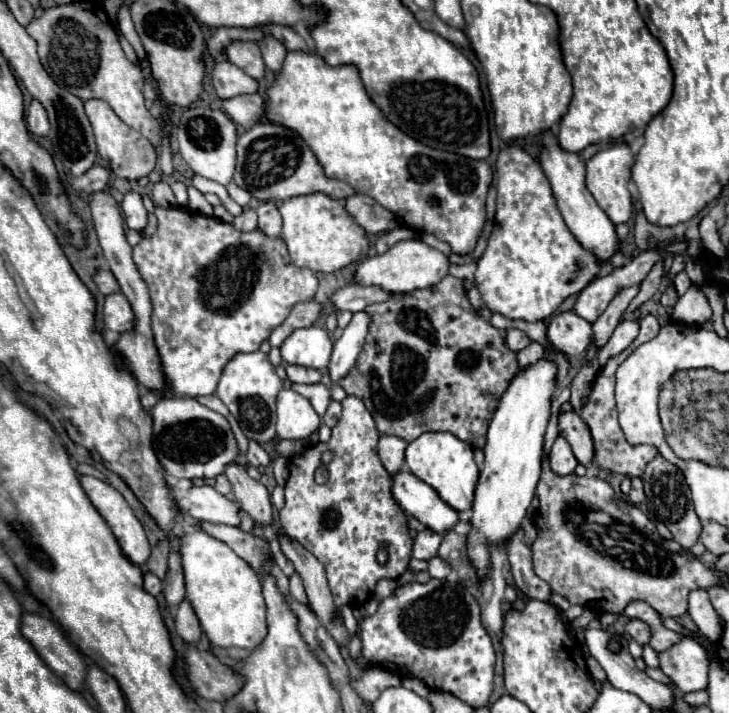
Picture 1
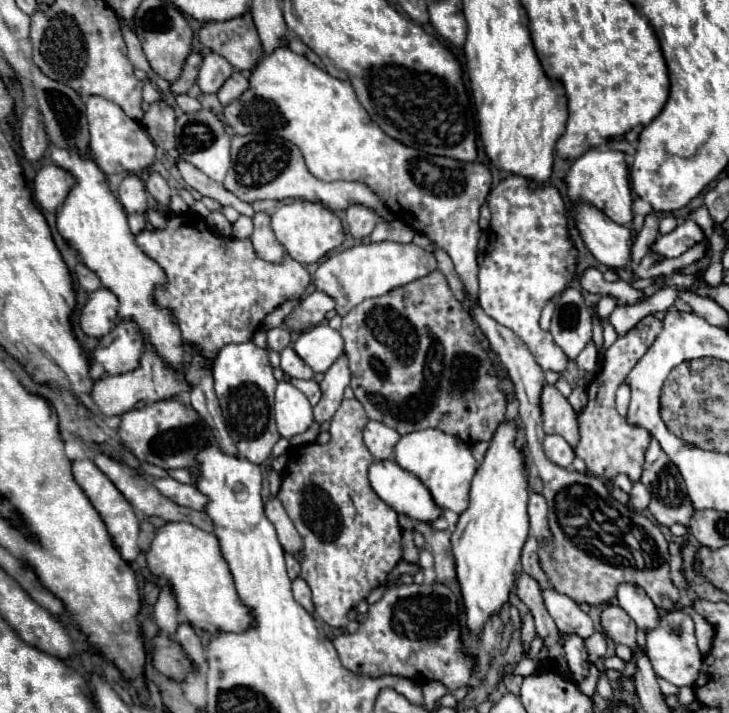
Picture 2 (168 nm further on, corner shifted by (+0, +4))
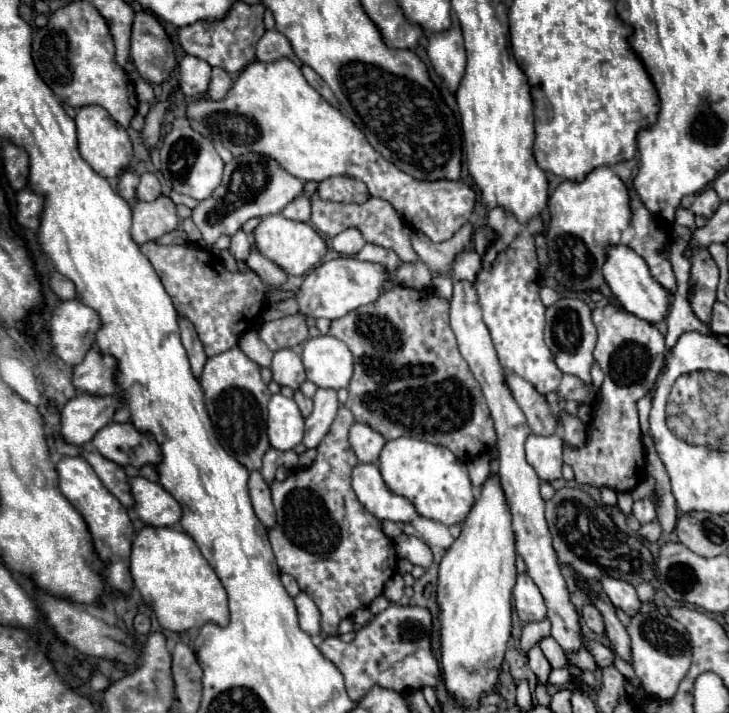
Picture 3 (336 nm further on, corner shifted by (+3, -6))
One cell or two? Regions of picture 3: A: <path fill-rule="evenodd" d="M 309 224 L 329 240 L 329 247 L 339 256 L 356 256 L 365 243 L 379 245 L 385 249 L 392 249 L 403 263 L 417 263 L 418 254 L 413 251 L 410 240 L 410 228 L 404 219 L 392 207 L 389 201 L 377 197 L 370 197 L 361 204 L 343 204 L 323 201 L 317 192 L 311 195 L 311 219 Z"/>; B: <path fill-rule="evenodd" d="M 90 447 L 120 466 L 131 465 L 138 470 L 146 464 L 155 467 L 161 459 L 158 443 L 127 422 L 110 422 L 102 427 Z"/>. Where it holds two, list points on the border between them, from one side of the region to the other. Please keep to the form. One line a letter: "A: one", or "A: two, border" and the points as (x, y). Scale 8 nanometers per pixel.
A: two, border (328, 239), (345, 228), (354, 227), (366, 242)
B: one

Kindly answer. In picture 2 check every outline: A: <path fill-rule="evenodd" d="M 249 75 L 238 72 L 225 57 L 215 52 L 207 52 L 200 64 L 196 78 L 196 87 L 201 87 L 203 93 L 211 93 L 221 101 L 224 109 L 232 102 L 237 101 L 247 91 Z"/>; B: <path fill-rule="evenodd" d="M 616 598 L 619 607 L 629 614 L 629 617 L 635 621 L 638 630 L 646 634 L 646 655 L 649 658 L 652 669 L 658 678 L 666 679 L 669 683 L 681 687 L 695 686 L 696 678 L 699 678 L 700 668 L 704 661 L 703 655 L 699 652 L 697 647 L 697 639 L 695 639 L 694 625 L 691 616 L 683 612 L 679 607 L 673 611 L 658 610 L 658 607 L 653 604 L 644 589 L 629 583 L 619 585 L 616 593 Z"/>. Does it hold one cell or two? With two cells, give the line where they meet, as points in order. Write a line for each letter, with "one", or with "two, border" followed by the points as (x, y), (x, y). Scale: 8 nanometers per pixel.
A: two, border (237, 72), (234, 72), (220, 86), (215, 95)
B: two, border (658, 610), (658, 624), (645, 633)

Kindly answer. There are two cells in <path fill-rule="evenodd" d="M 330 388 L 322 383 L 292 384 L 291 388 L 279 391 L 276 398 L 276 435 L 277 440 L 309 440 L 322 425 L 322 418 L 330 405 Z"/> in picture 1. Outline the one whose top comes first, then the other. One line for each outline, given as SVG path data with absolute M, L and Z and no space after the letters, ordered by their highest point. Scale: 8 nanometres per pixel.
M320 382L315 384L292 384L291 389L309 400L315 413L320 418L324 417L327 407L332 401L330 388Z
M291 388L279 391L276 398L277 440L309 440L322 425L309 400Z

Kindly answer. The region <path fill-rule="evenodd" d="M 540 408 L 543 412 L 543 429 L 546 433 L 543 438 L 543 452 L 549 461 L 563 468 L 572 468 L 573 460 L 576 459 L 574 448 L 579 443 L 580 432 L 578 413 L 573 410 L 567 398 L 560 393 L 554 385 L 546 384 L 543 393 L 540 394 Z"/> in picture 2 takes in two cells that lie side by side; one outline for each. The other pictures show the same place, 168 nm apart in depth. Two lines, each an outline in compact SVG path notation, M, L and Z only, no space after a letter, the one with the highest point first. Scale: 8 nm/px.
M546 384L540 394L540 408L543 412L544 433L561 435L575 448L580 438L578 413L573 410L568 399L554 385Z
M546 434L543 438L543 452L549 461L563 468L572 468L576 459L574 447L571 447L561 435Z

